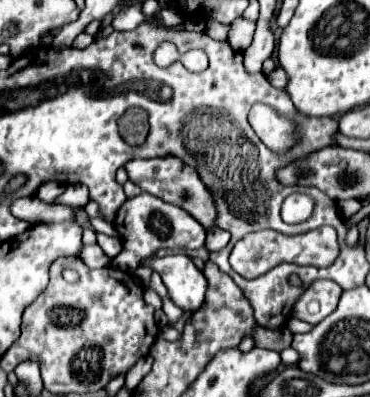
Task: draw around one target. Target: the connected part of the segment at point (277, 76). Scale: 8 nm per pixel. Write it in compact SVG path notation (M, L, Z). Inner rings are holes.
M277 67L272 73L268 74L267 79L271 85L279 89L284 89L288 83L288 77L281 67Z

